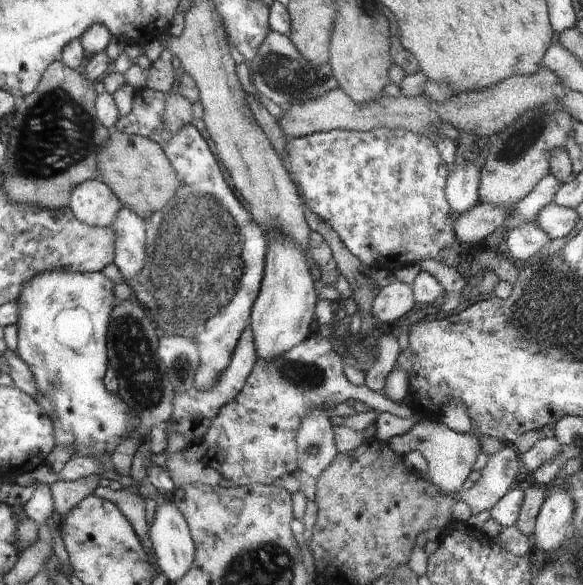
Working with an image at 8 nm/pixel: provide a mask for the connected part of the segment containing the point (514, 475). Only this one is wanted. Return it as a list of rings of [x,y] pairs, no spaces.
[[[508,444],[500,452],[491,454],[476,483],[469,489],[454,493],[454,498],[466,502],[473,516],[482,510],[490,511],[523,471],[518,455],[518,450]]]

